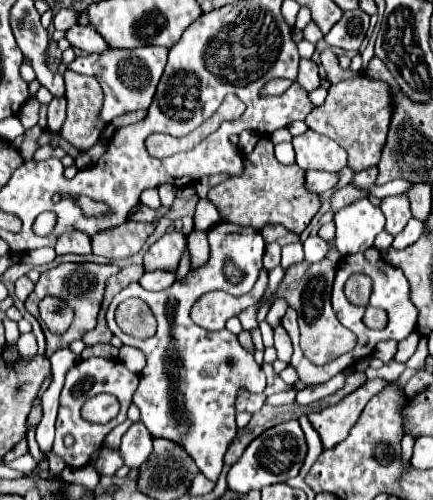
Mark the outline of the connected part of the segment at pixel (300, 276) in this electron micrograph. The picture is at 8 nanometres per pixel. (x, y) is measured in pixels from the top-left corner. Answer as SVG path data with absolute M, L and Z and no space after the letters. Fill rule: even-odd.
M324 258L316 264L298 262L286 270L286 274L274 294L274 296L284 298L288 302L288 306L292 306L299 312L300 347L303 353L310 358L310 362L314 362L318 366L328 364L334 358L350 352L356 344L356 336L338 322L334 310L332 310L332 304L330 304L334 274L336 274L336 266L328 258ZM300 292L302 292L302 304L300 304Z

